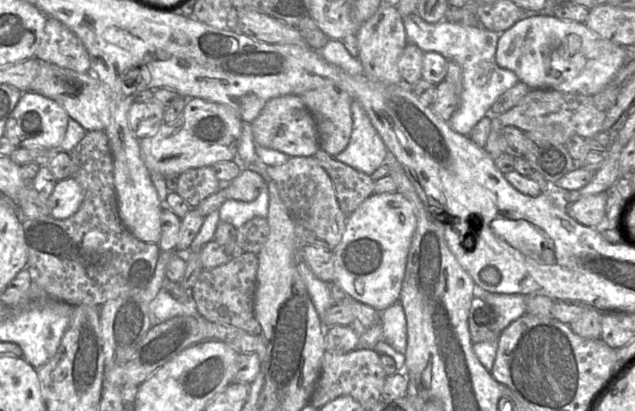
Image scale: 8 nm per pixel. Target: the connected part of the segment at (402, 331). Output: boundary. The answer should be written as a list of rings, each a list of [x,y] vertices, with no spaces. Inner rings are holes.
[[[400,301],[381,313],[383,338],[398,352],[405,355],[407,349],[407,320]]]

